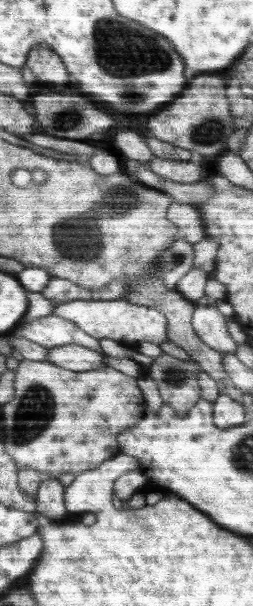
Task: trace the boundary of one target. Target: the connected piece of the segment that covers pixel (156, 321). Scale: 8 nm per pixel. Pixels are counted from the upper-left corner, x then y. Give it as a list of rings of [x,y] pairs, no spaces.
[[[127,300],[55,302],[51,314],[73,320],[83,331],[95,336],[95,339],[98,340],[114,339],[127,345],[136,345],[141,341],[147,341],[147,343],[155,343],[158,346],[169,341],[166,316],[158,309],[146,304],[132,304]]]

